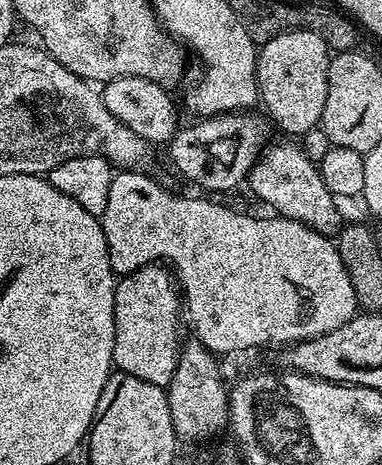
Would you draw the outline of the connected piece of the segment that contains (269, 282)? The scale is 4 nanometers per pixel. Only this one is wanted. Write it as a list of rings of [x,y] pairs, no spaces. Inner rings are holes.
[[[126,170],[114,174],[112,213],[104,222],[106,237],[112,240],[112,269],[115,275],[121,276],[131,274],[134,270],[157,263],[159,260],[165,260],[167,263],[174,262],[173,269],[176,271],[185,305],[186,302],[190,305],[190,318],[194,321],[193,337],[215,355],[230,354],[233,350],[250,350],[253,346],[274,346],[277,342],[297,344],[307,338],[316,338],[319,334],[338,330],[344,324],[348,324],[352,316],[359,313],[360,307],[356,300],[356,292],[352,292],[352,282],[348,280],[348,272],[344,268],[342,257],[338,254],[338,247],[327,235],[320,234],[310,226],[291,218],[281,216],[258,218],[242,214],[216,202],[204,202],[200,198],[173,198],[164,187],[157,186],[152,179],[145,178],[140,173]]]

